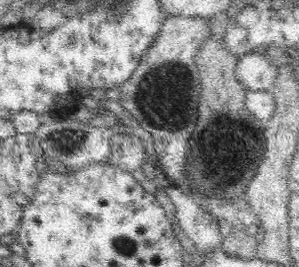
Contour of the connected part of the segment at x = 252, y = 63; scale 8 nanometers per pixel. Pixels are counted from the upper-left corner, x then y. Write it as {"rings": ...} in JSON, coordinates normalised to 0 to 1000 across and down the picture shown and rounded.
{"rings":[[[833,195],[803,213],[786,273],[819,333],[906,341],[920,322],[930,262],[883,202]]]}

